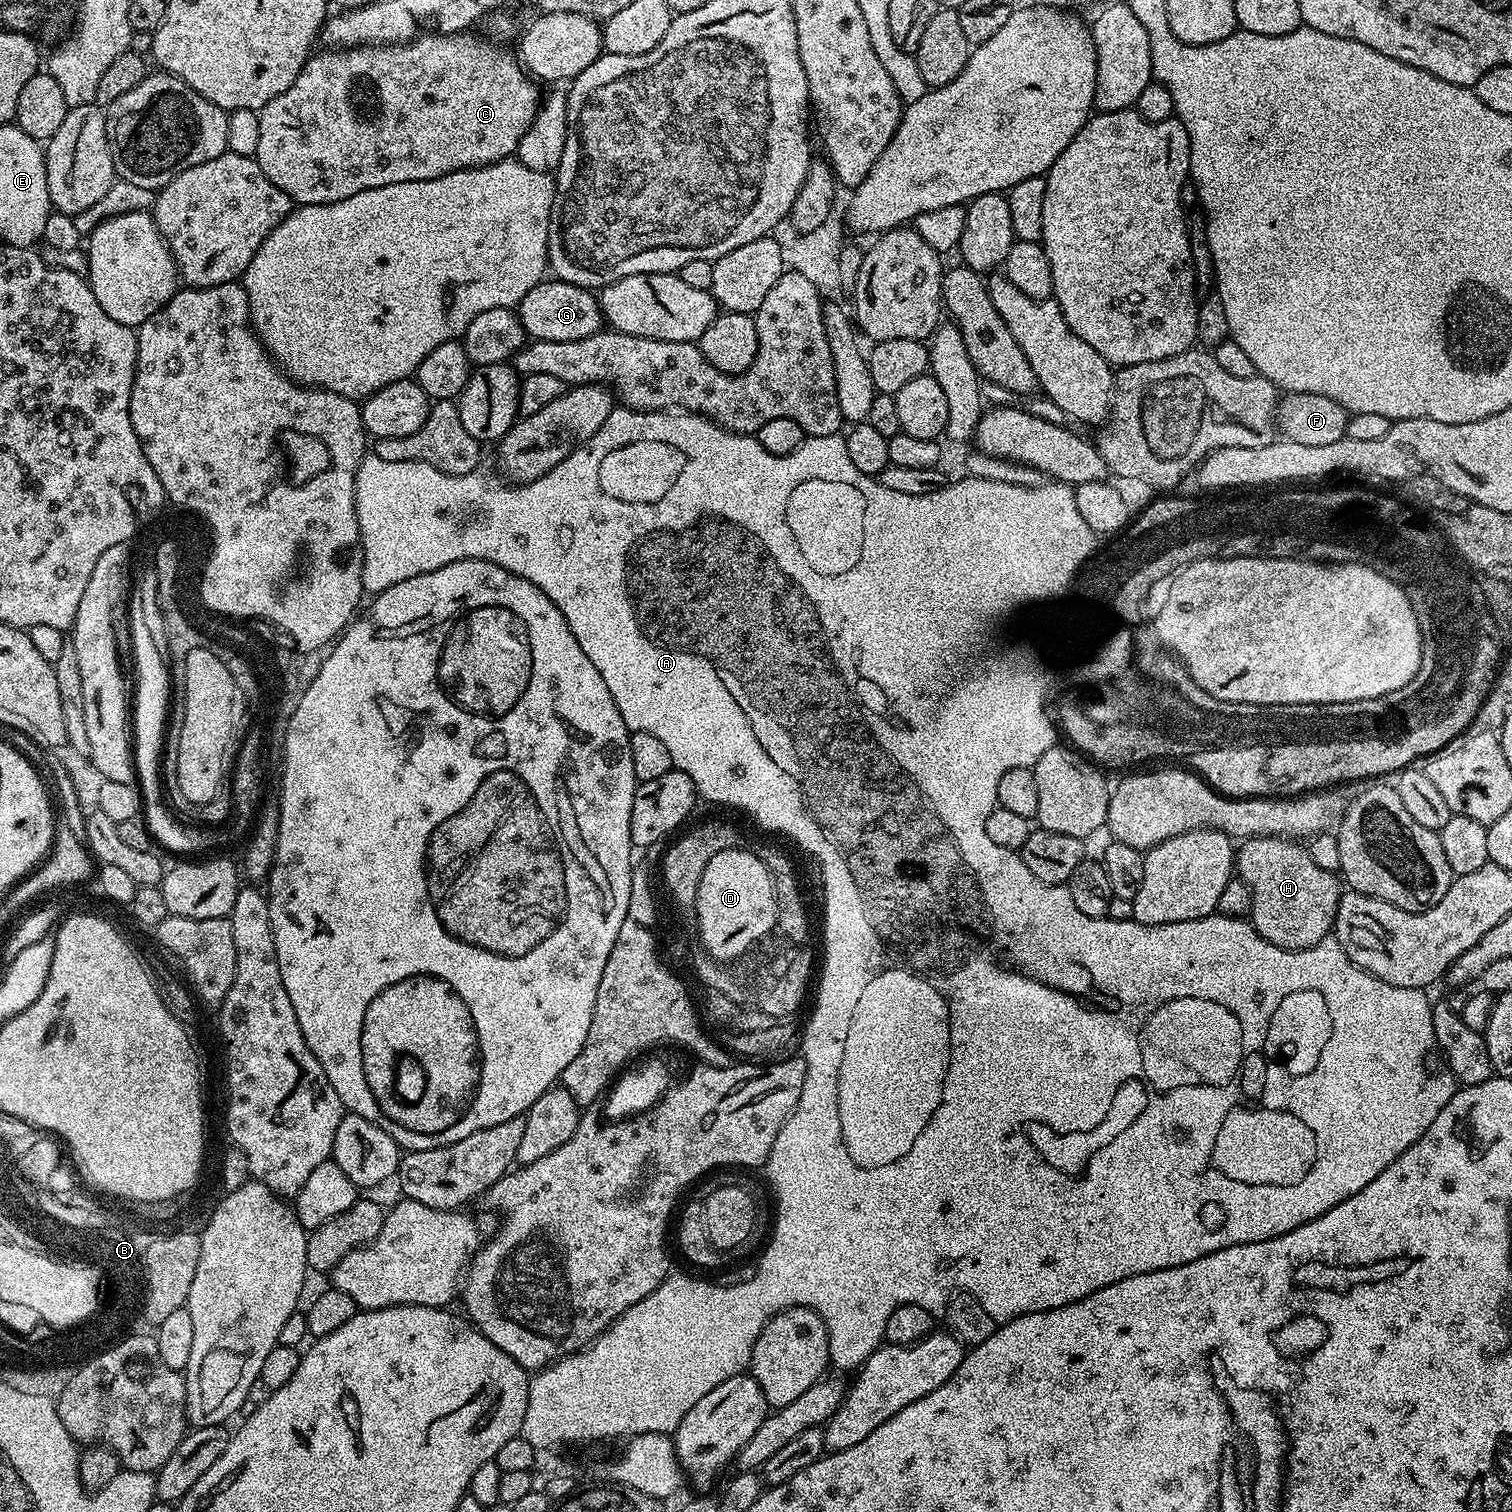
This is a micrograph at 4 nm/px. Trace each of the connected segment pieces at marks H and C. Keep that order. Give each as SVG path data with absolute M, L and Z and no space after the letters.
M1250 836L1243 841L1244 844L1235 849L1234 868L1239 879L1252 888L1252 911L1250 922L1254 930L1266 942L1291 952L1306 950L1310 946L1318 946L1322 938L1326 938L1333 931L1336 923L1336 911L1342 895L1342 884L1337 873L1322 870L1310 858L1307 847L1298 845L1291 839L1283 836Z
M420 34L397 45L362 44L358 48L320 50L324 52L317 51L309 56L291 86L282 94L278 94L278 98L266 102L266 106L259 109L262 131L258 137L258 150L254 159L258 162L262 174L266 174L266 178L270 178L270 182L274 182L274 186L278 186L278 190L282 190L297 205L329 204L342 198L350 198L350 194L362 194L362 190L394 186L394 182L429 180L463 168L481 168L499 160L509 159L522 142L526 130L530 130L536 113L542 107L541 85L525 72L515 51L507 52L504 48L495 48L491 39L483 40L480 36L472 35Z

